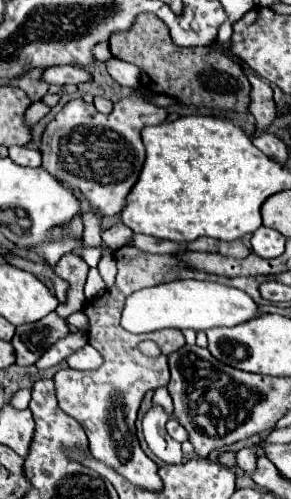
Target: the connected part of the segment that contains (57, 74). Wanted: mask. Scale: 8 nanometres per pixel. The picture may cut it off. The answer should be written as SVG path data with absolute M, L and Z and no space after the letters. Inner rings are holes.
M54 65L48 67L44 71L44 81L54 83L54 85L80 85L86 81L92 81L92 75L84 69L84 67L76 67L76 65Z

